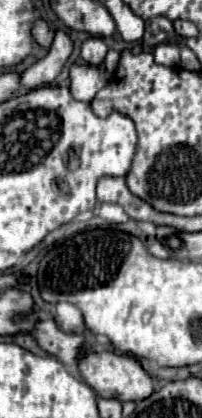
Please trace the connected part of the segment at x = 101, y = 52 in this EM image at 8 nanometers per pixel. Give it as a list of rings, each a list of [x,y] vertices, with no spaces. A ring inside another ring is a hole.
[[[94,37],[94,39],[86,39],[84,45],[82,45],[82,59],[88,63],[88,65],[102,65],[104,59],[106,59],[106,53],[108,53],[108,47],[102,39]]]

